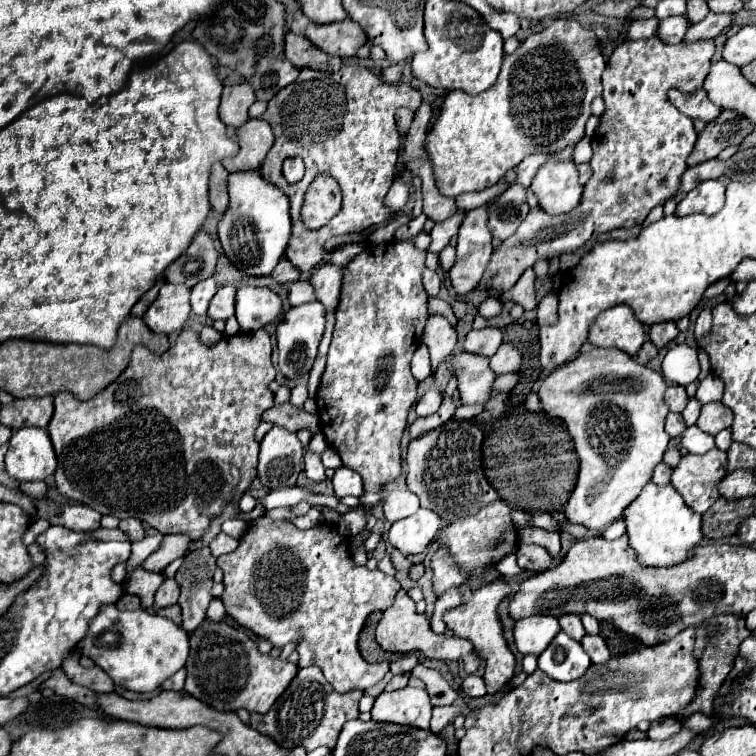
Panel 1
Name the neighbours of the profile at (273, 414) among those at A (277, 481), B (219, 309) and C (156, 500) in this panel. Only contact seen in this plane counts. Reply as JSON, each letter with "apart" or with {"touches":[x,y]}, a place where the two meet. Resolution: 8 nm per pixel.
{"A":{"touches":[285,428]},"B":"apart","C":{"touches":[265,410]}}

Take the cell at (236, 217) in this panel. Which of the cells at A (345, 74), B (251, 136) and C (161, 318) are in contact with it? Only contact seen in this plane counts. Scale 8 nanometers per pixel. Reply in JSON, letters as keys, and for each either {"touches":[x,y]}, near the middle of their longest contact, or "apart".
{"A":{"touches":[289,206]},"B":{"touches":[243,171]},"C":"apart"}

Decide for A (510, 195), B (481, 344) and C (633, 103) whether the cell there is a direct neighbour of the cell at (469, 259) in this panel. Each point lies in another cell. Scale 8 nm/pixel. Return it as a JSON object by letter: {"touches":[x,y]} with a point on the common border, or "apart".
{"A":{"touches":[488,221]},"B":"apart","C":{"touches":[486,268]}}

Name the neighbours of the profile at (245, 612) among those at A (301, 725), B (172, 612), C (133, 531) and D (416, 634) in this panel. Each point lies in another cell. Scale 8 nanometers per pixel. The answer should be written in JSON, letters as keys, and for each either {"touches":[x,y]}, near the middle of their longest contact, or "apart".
{"A":{"touches":[328,681]},"B":"apart","C":"apart","D":{"touches":[392,603]}}

